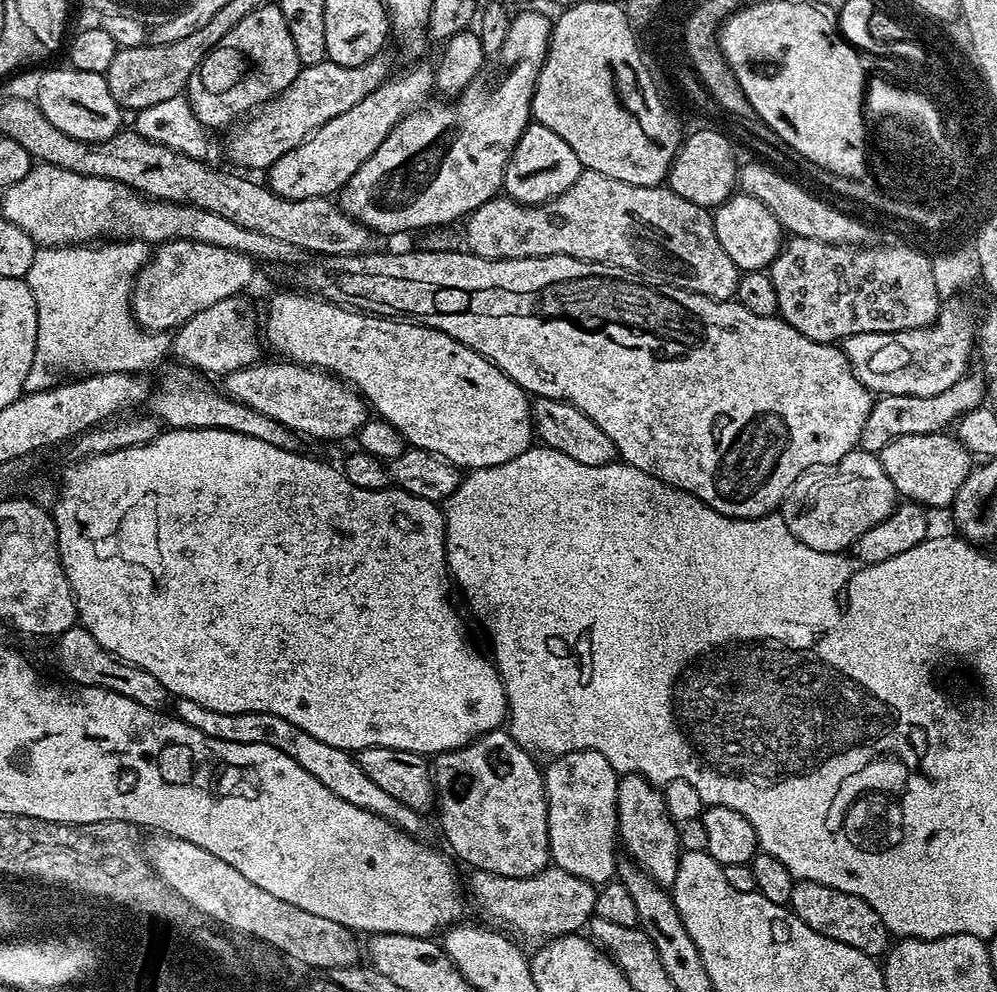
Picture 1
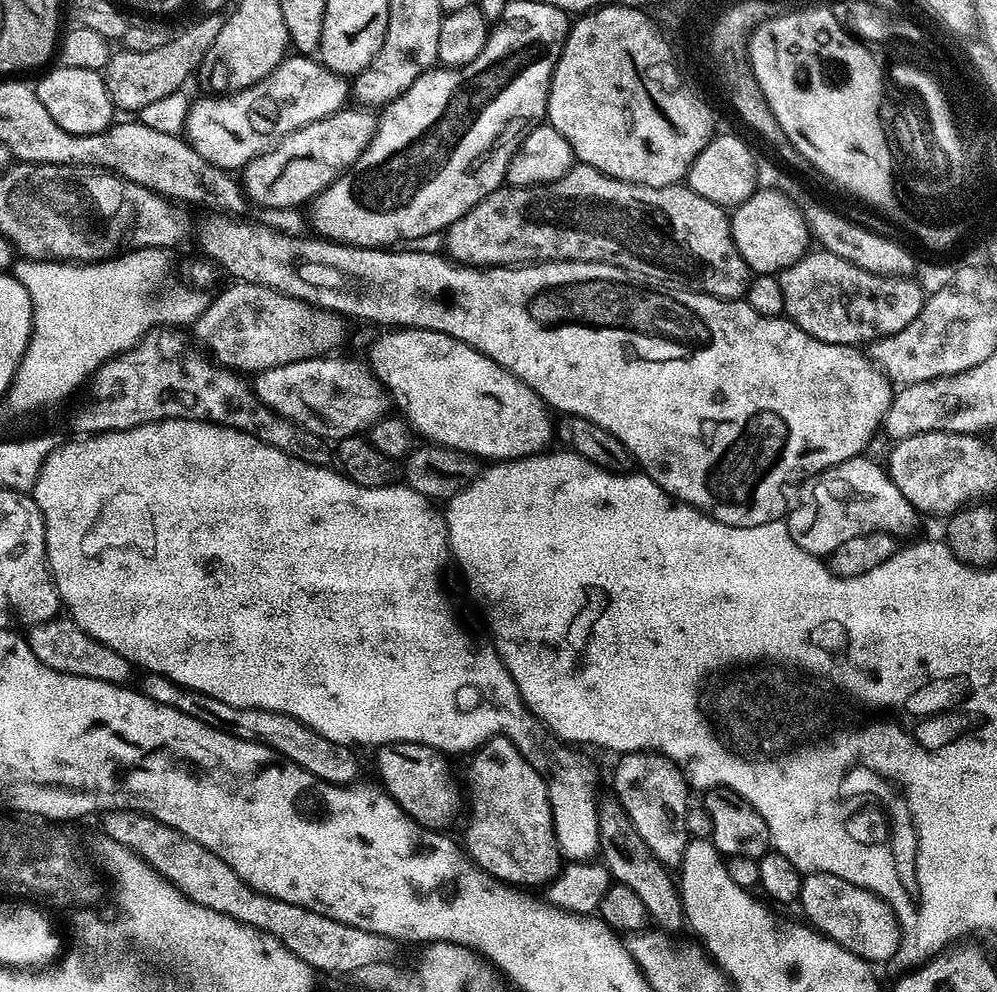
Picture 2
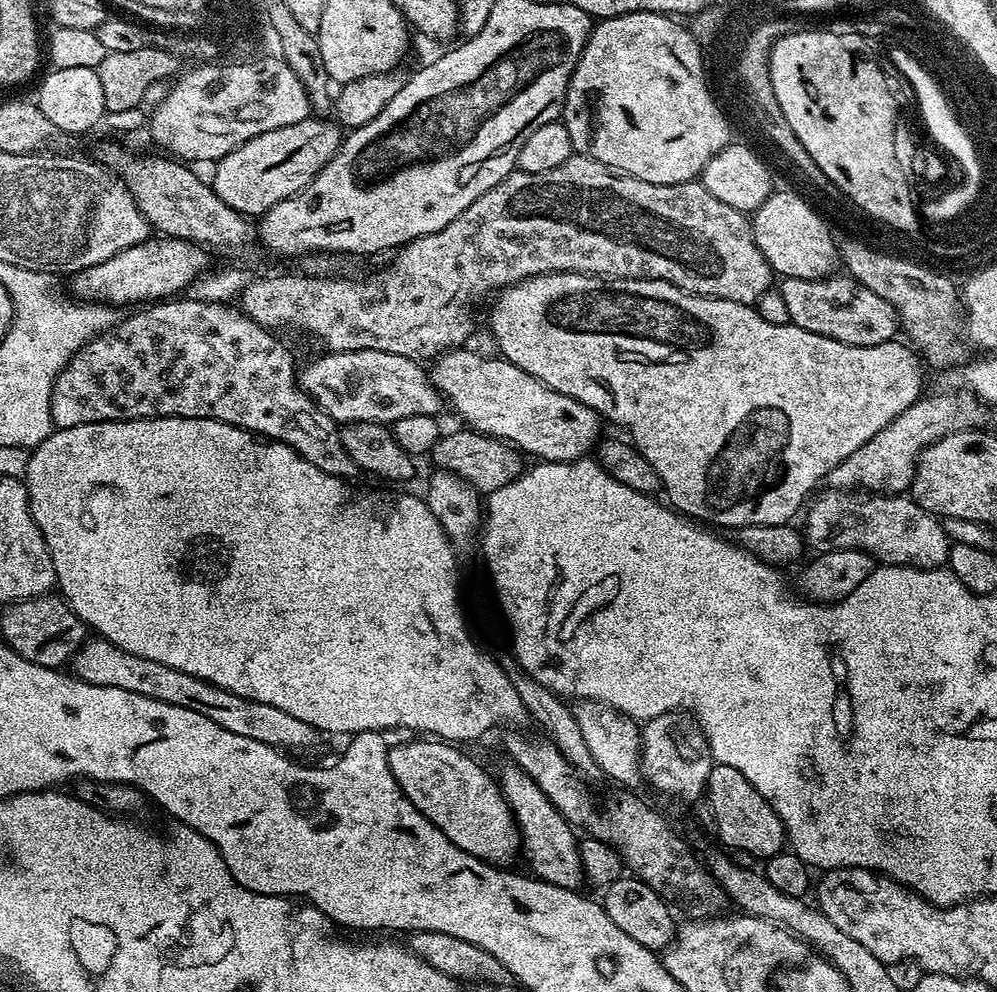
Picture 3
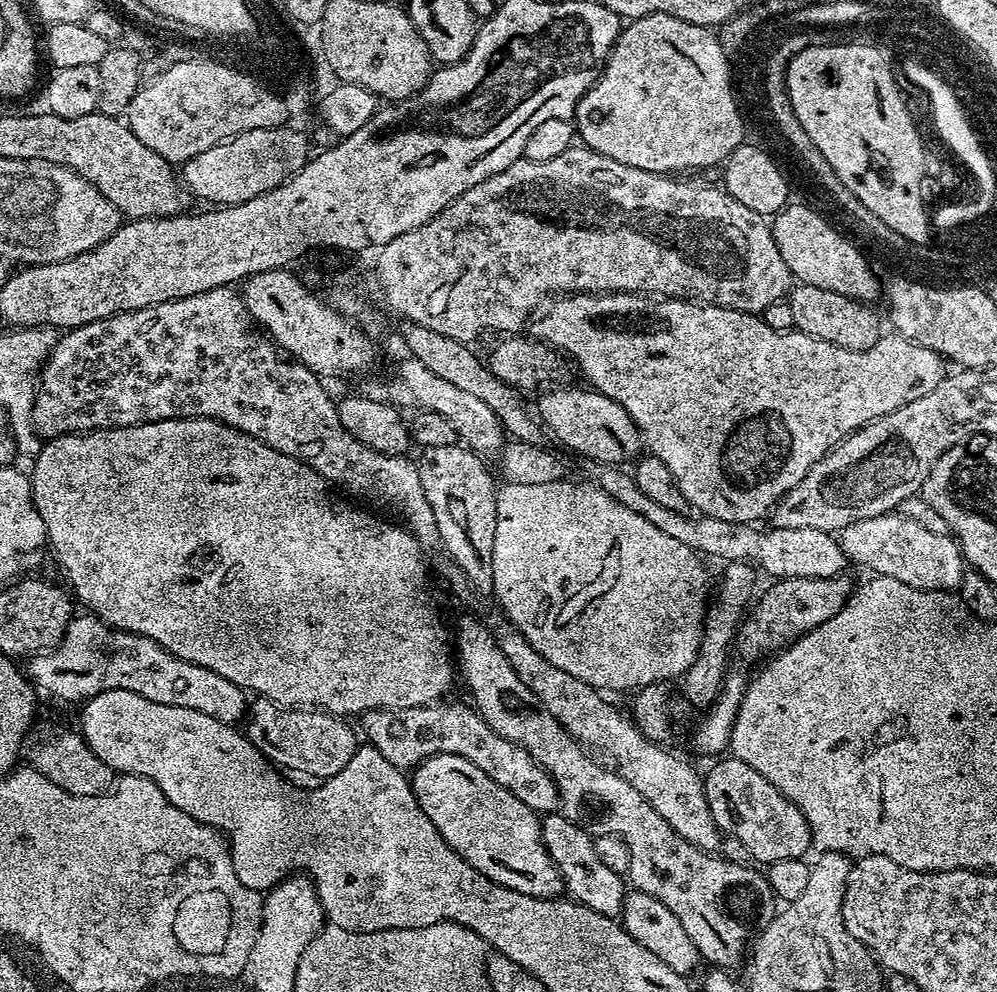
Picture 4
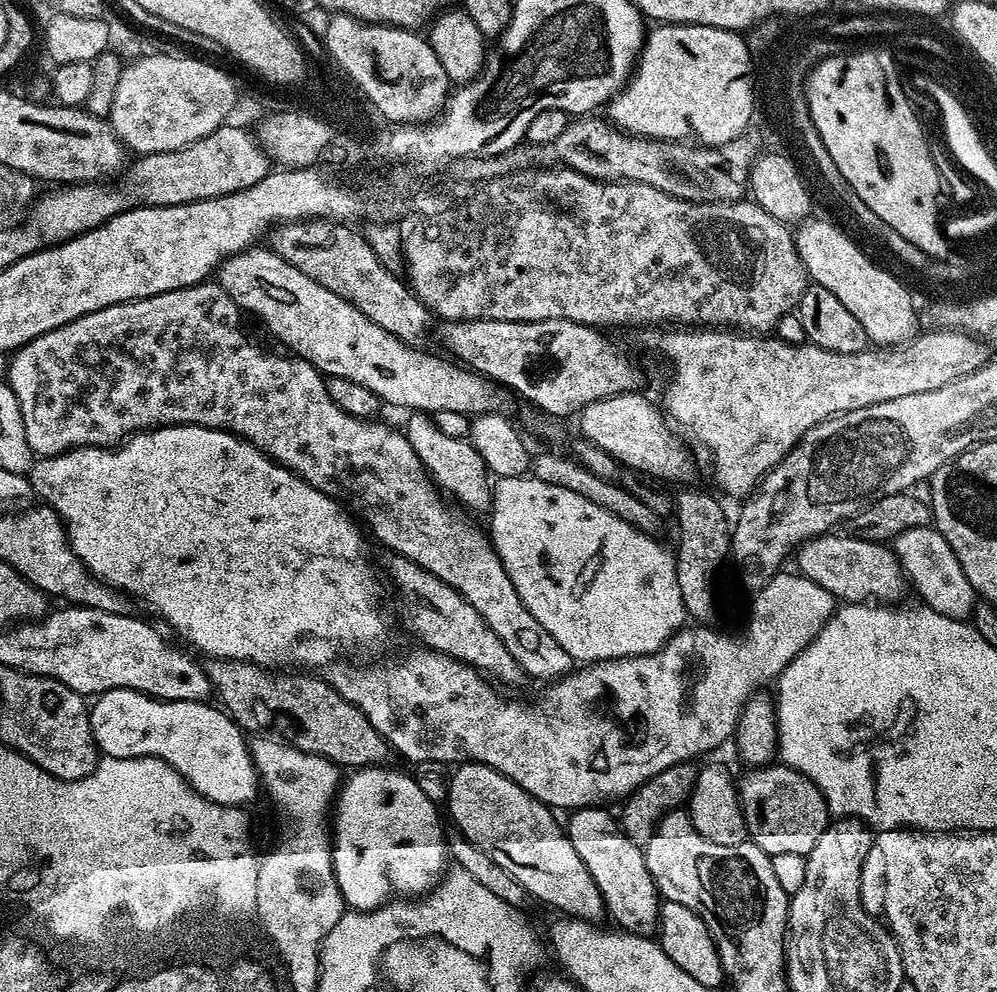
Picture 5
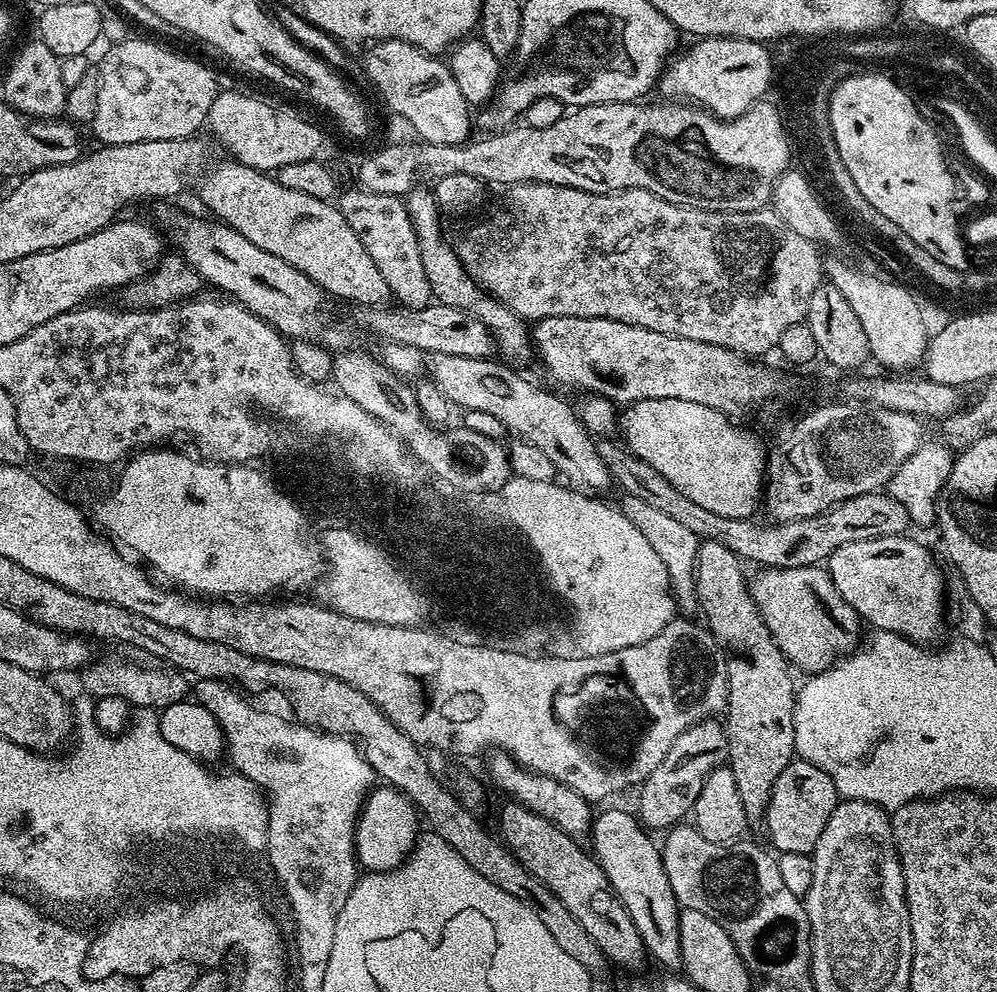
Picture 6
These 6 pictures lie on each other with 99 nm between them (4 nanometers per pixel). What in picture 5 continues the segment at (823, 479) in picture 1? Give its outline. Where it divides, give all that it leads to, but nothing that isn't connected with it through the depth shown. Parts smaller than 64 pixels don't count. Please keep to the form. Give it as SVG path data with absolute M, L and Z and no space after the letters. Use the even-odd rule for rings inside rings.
M935 526L906 530L891 541L890 547L904 569L907 583L916 587L916 592L920 595L917 597L923 603L955 620L968 620L971 617L978 603L976 591L970 586L970 578L962 574L962 566L958 566L954 550L950 550L946 538L942 538Z

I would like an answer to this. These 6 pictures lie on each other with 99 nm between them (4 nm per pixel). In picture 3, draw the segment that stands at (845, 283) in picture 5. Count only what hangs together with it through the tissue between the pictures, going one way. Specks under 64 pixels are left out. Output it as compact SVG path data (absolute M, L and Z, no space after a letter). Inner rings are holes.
M776 190L771 196L758 206L758 210L751 213L752 233L758 250L766 258L773 273L780 278L806 278L807 280L823 280L831 276L838 268L838 244L832 241L829 221L824 219L815 209L807 204L799 194L793 190Z

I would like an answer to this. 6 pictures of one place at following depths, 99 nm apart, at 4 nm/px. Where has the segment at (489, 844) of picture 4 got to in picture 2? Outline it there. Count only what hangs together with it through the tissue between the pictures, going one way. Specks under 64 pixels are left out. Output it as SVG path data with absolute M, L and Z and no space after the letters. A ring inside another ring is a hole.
M398 742L381 744L375 749L379 783L414 818L421 828L448 830L456 820L456 776L448 765L449 757L425 744Z

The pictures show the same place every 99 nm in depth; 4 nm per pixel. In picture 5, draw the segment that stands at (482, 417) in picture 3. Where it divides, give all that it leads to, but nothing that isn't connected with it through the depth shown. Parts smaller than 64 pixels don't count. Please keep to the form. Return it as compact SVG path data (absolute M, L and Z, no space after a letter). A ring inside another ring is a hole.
M639 391L620 392L617 396L590 402L578 413L579 435L594 446L606 450L606 454L615 458L617 465L637 474L655 478L657 481L690 479L692 460L684 453L685 445L670 427L663 411L640 395Z

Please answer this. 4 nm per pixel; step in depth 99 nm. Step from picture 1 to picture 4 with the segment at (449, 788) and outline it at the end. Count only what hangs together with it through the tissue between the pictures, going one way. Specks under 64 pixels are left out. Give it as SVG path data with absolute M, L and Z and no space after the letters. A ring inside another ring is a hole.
M555 811L543 817L540 836L544 840L550 858L556 863L564 878L567 895L604 916L619 917L626 895L625 877L600 860L594 836L586 829L587 827L576 824L573 820L567 820L559 811Z

